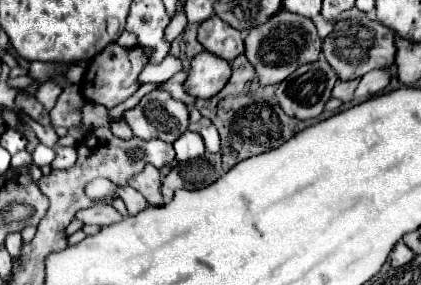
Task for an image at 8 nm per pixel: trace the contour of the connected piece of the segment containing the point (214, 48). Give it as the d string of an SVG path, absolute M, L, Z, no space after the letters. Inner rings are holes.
M211 16L207 22L203 22L199 26L197 38L205 50L209 50L211 54L215 54L219 58L225 58L227 62L231 62L235 56L243 54L243 50L245 50L243 34L217 16Z

